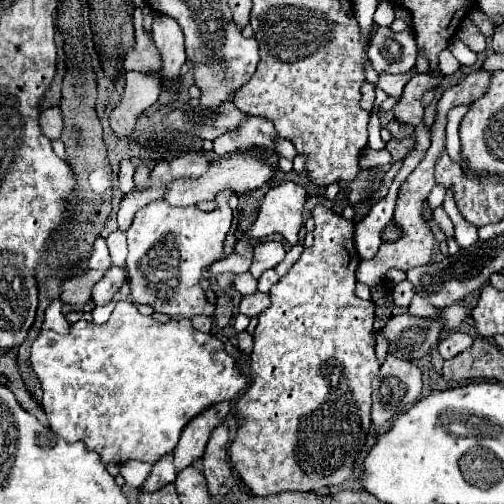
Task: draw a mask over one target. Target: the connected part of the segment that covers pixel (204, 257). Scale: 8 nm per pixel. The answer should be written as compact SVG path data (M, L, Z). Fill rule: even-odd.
M230 188L218 192L214 196L216 208L210 212L200 210L198 206L186 206L186 208L176 208L170 206L166 200L154 200L148 206L140 208L134 216L134 222L128 230L128 248L130 254L126 258L126 264L130 268L130 294L134 296L134 302L140 304L152 304L156 312L160 314L170 314L176 320L178 318L190 318L196 314L212 316L214 306L206 300L204 290L200 288L198 280L200 274L206 266L214 264L214 258L224 258L224 238L232 226L232 208L228 206L228 198L234 192Z

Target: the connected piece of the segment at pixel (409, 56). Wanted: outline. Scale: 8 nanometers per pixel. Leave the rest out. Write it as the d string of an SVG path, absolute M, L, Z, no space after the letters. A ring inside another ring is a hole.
M378 26L370 38L368 58L376 72L404 74L416 64L416 44L410 30L392 32L386 26Z

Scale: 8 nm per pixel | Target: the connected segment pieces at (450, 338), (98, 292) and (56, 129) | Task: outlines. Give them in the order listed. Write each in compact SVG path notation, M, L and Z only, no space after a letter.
M450 332L440 344L438 344L438 352L440 352L440 356L444 358L444 360L448 360L448 358L454 358L456 354L460 354L460 352L464 352L464 350L468 350L470 346L472 346L472 342L474 342L474 338L470 336L470 334L464 334L464 332Z
M112 266L112 268L104 274L104 278L94 284L94 288L92 288L92 298L94 298L94 302L96 302L96 304L106 304L106 302L120 290L122 284L124 284L124 272L122 272L120 268Z
M60 106L48 108L40 114L40 128L42 128L42 134L48 136L50 140L60 140L64 130L64 116Z

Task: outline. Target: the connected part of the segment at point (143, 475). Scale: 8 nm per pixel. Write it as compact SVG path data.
M130 460L130 462L120 464L120 474L124 476L126 484L136 486L136 488L144 486L146 478L150 476L148 474L150 470L152 470L152 464L144 464L144 462L138 462L138 460Z

